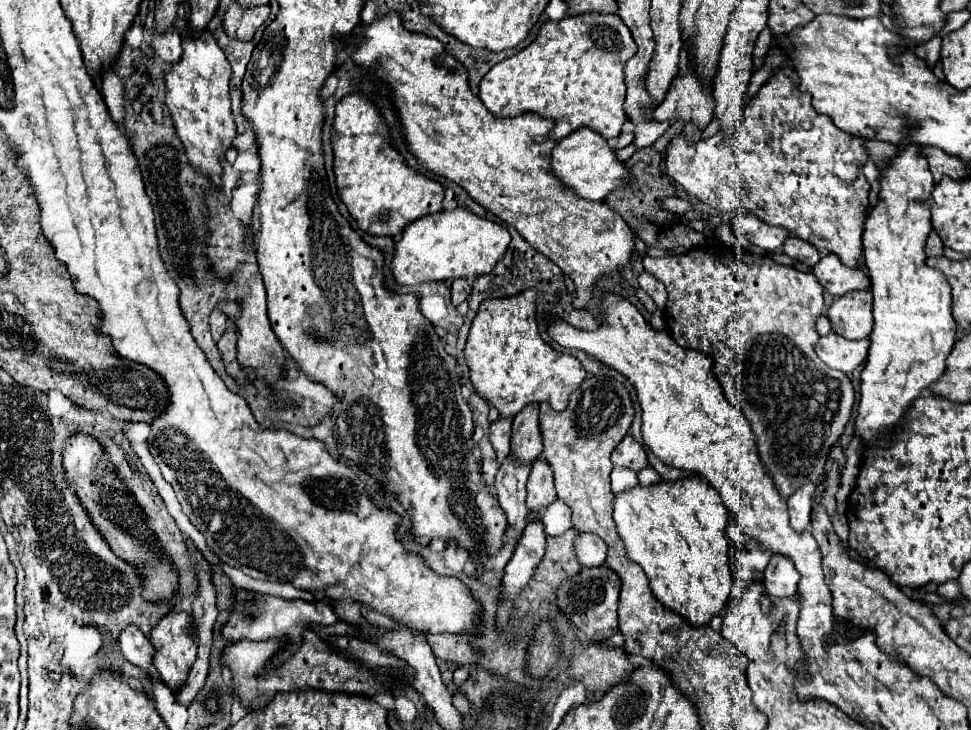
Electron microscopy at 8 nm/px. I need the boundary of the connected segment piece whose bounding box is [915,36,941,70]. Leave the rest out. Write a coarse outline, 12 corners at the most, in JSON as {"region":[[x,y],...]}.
{"region":[[941,38],[929,40],[915,48],[917,58],[933,70],[939,60]]}

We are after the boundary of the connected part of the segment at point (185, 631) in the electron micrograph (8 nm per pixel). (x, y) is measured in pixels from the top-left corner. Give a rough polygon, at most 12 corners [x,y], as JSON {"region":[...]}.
{"region":[[169,612],[151,632],[153,666],[179,690],[197,658],[193,618]]}

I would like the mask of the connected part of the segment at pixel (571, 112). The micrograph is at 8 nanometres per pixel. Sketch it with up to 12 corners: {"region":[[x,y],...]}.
{"region":[[617,14],[545,22],[483,76],[499,118],[551,140],[627,122],[637,44]]}

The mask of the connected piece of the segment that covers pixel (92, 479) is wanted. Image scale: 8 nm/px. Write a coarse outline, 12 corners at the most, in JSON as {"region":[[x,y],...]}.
{"region":[[93,436],[61,454],[65,480],[143,598],[171,600],[179,570]]}

